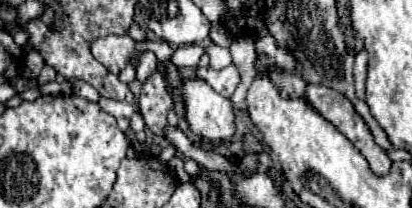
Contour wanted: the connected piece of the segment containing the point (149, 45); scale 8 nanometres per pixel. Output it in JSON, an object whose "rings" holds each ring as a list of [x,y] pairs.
{"rings":[[[107,35],[107,37],[95,39],[95,41],[89,43],[89,49],[91,49],[91,55],[115,75],[129,63],[129,57],[135,55],[135,53],[141,53],[141,51],[147,51],[147,49],[165,51],[165,61],[167,61],[167,57],[173,55],[171,45],[165,43],[165,41],[137,43],[129,35]]]}

